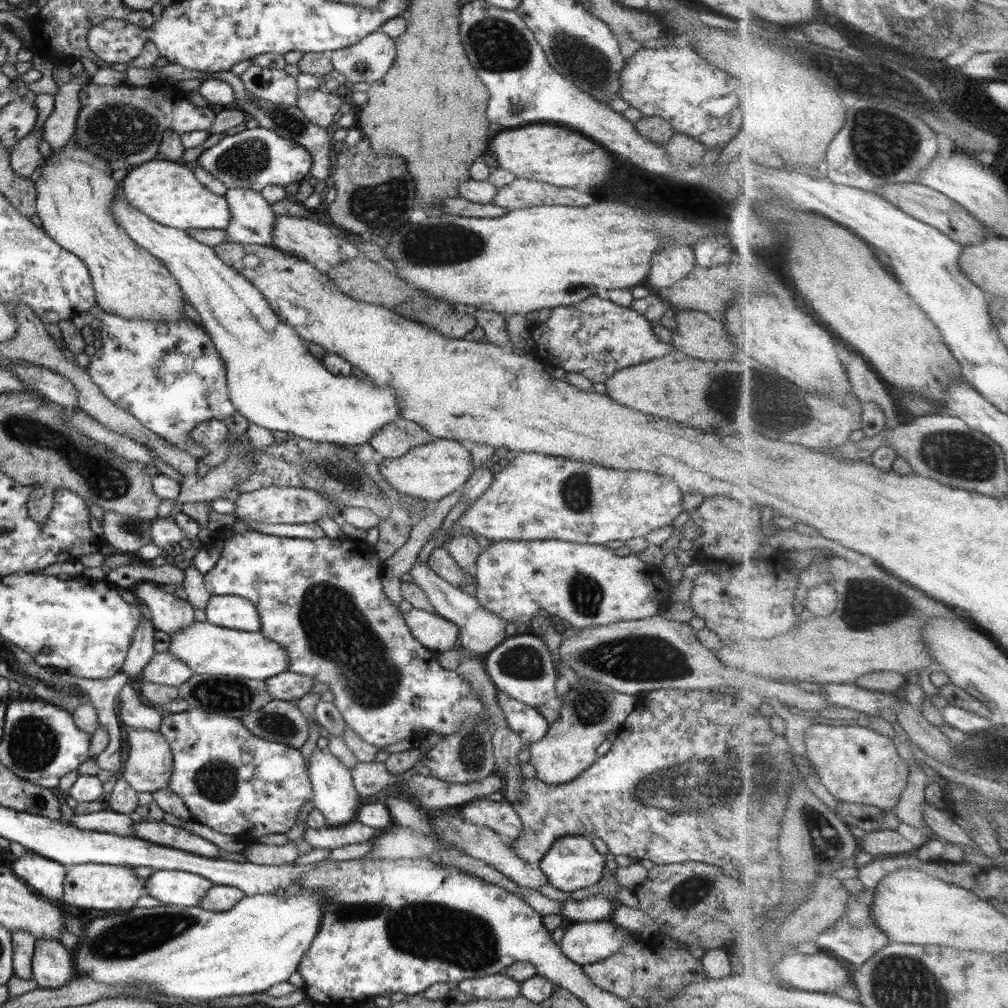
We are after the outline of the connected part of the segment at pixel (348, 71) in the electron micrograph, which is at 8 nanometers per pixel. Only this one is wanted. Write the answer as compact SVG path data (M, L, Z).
M378 31L368 34L366 38L362 38L360 42L356 42L353 46L330 53L329 57L333 64L333 69L346 76L347 81L351 83L368 82L372 84L390 70L396 56L397 43L395 40Z

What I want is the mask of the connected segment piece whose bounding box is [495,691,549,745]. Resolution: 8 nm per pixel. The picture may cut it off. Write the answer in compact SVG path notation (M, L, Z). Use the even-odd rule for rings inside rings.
M502 691L497 692L495 700L502 709L508 728L519 734L528 745L540 742L546 736L548 721L533 706L524 704Z

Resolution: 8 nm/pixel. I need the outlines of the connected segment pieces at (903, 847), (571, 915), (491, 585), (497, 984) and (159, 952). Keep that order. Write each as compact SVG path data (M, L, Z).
M880 829L872 833L866 833L862 841L864 852L872 854L875 858L881 858L884 854L898 854L899 852L910 852L920 846L908 840L898 829Z
M590 896L580 900L561 902L561 915L567 923L592 922L612 919L616 902L605 896Z
M554 539L490 541L488 548L481 550L477 556L475 567L474 577L478 583L475 598L478 603L516 626L526 624L530 628L531 620L537 616L539 610L546 610L555 617L566 620L568 624L582 629L654 617L671 605L669 593L673 588L662 568L646 564L632 552L627 556L618 556L614 549L605 545Z
M500 973L482 978L470 978L458 983L460 991L484 1000L510 1000L520 996L520 982Z
M304 888L294 896L245 896L227 911L204 910L200 905L134 907L116 916L95 918L83 926L84 934L73 952L75 973L103 984L138 982L138 986L148 986L154 994L170 996L172 1004L192 1004L192 1000L216 1002L222 996L264 993L297 972L302 956L320 931L324 905L325 896Z

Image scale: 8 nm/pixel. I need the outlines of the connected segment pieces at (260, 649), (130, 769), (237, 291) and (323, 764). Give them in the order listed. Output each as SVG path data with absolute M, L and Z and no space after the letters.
M194 621L170 634L169 653L196 674L228 675L251 678L257 681L287 670L287 652L280 645L258 632L227 629L208 621Z
M127 728L126 744L128 744L128 758L122 768L122 776L136 792L155 793L169 786L169 778L173 769L173 756L168 741L163 738L159 730L144 730L144 728Z
M121 194L113 200L111 213L126 234L138 246L164 263L179 282L185 300L200 314L203 329L210 335L224 361L229 399L249 422L318 443L360 446L368 443L381 426L401 417L397 398L389 386L374 386L370 377L364 382L354 375L336 375L324 368L322 361L310 354L306 342L302 342L302 338L290 326L280 322L281 318L270 308L265 296L237 270L224 263L211 246L198 242L185 230L170 228L152 220L128 203Z
M316 748L310 756L307 773L313 790L314 809L318 809L324 815L327 826L339 827L356 818L356 811L360 807L358 804L360 794L352 783L351 770L347 769L336 755L328 749Z

